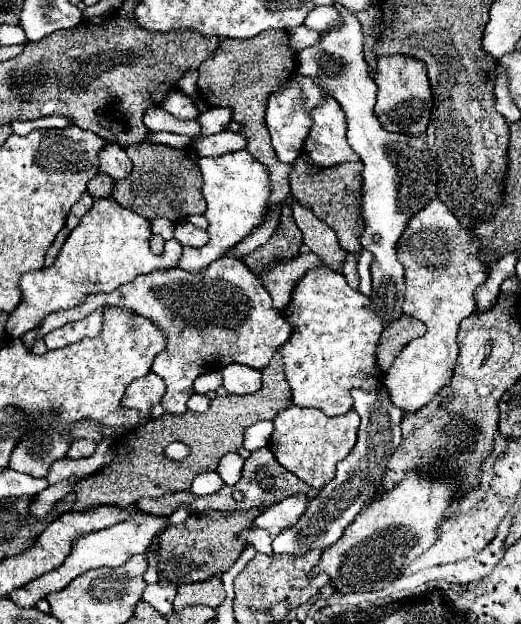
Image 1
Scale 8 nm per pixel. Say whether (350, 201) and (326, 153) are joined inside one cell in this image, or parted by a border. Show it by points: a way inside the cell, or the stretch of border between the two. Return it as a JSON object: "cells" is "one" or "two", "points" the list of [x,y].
{"cells":"two","points":[[311,171],[321,171],[350,161],[360,161]]}

